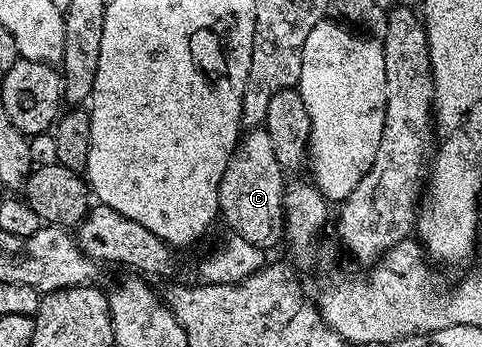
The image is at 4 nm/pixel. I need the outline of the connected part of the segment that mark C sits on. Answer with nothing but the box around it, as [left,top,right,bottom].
[219,126,285,250]

